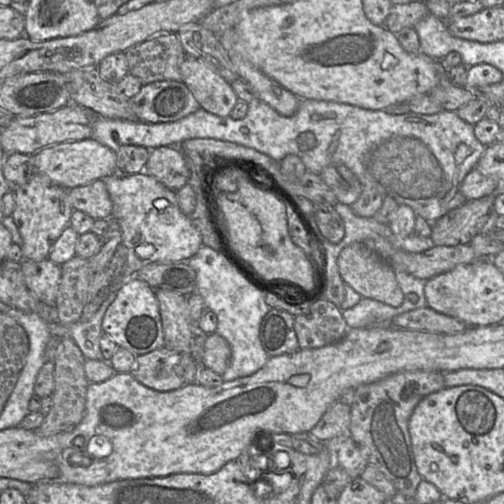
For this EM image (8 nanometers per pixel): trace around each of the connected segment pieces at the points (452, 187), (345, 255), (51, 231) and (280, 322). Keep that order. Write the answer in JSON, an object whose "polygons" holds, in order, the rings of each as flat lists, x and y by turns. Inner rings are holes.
{"polygons":[[[260,99,248,104,247,114,240,120,235,120,230,115,220,117,201,107,178,121,164,123,110,119,94,115,91,138,114,152,124,145,142,146,152,150,161,146,178,146,189,139,211,138,253,148,276,161,281,161,289,154,297,155,306,170,316,175,320,175,329,165,344,164,358,177,363,187,371,186,383,196,393,197,399,205,410,206,417,215,432,223,467,202,460,192,461,183,475,168,486,149,486,146,476,138,474,125,463,121,455,111,441,110,432,115,410,111,396,115,389,114,385,110,364,109,345,103,301,99,297,112,293,116,285,117]],[[354,242,345,247,340,252,337,262,343,282,351,286,362,298,373,299,392,307,403,303,404,294,396,280,395,271,364,243]],[[34,173,24,185,12,192,15,207,11,217,23,239,21,247,23,260,47,259,55,241,63,230,70,226,69,221,74,209,68,201,67,189,54,183,43,174]],[[271,308,267,312,260,325,259,337,270,357,300,349,294,329,294,316,282,309]]]}

